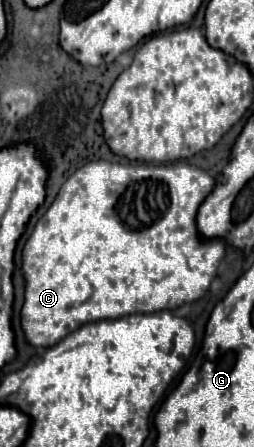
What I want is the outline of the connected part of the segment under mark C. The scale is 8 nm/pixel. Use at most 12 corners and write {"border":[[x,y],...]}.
{"border":[[186,161],[80,167],[22,251],[28,343],[200,299]]}

